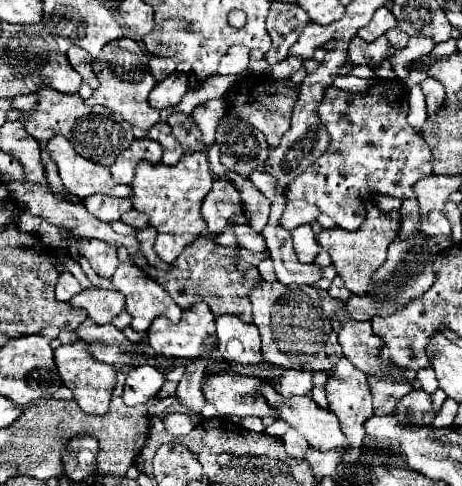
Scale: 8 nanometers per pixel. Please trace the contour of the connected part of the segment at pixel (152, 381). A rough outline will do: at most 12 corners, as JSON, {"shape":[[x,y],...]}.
{"shape":[[153,366],[127,374],[123,402],[145,404],[163,386],[165,376]]}

